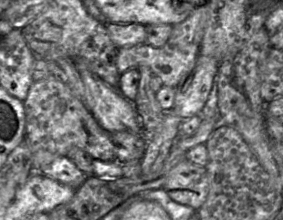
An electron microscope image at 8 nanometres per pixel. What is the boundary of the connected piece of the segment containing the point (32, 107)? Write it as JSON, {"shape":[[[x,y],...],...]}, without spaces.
{"shape":[[[51,75],[42,80],[34,80],[24,100],[25,141],[32,153],[32,168],[35,172],[60,156],[78,147],[88,152],[94,159],[112,161],[116,159],[110,133],[100,126],[83,100],[77,98],[61,80]]]}

